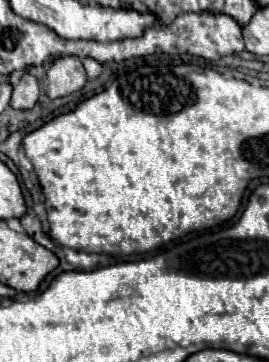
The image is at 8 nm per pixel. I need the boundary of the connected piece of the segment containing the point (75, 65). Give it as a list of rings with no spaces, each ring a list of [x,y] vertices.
[[[77,56],[57,58],[47,72],[47,96],[63,98],[73,92],[79,92],[87,82],[85,68]]]

